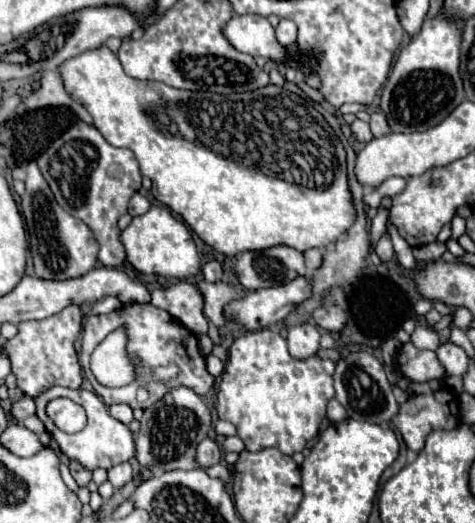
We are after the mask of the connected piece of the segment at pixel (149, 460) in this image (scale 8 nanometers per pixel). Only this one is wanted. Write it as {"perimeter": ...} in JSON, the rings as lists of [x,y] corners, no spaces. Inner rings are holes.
{"perimeter":[[[179,387],[169,391],[161,401],[145,409],[141,419],[141,429],[135,437],[135,457],[143,467],[155,467],[159,471],[173,471],[173,469],[197,469],[195,451],[197,443],[207,437],[211,429],[211,413],[203,399],[189,391],[189,387]]]}

